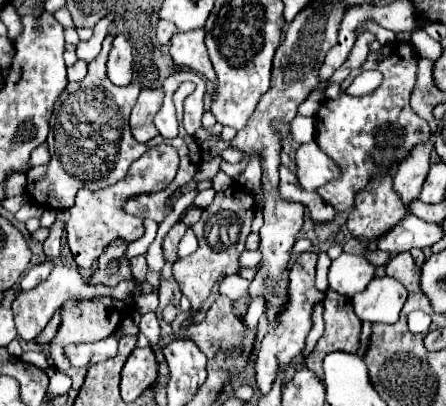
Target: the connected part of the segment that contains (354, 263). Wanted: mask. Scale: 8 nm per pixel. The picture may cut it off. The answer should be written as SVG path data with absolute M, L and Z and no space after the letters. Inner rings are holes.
M342 253L340 257L336 257L328 273L330 289L344 293L346 297L354 297L356 293L364 291L374 277L376 267L366 257L350 253Z

